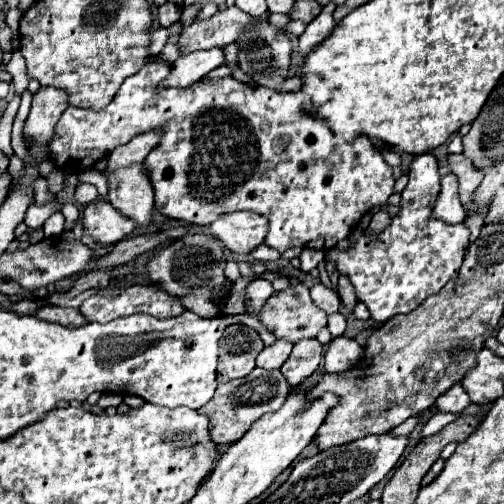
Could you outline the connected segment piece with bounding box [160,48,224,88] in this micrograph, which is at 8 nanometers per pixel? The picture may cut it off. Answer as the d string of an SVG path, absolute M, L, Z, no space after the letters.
M220 48L182 54L170 66L170 74L160 82L160 88L188 88L202 80L210 70L224 64L224 54Z

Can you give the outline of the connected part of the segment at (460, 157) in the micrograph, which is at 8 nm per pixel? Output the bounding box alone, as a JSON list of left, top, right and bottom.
[448,154,484,210]

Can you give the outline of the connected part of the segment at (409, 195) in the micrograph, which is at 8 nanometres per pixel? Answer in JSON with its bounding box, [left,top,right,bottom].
[326,154,470,324]

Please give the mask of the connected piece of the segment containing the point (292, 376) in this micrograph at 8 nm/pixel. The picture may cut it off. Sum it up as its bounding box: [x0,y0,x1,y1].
[280,338,322,386]

